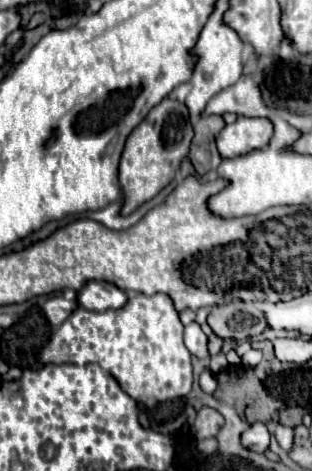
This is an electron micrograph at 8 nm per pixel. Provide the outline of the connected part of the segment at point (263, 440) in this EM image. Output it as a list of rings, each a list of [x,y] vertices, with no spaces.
[[[253,423],[241,437],[243,445],[255,453],[263,453],[269,447],[271,441],[271,433],[267,429],[265,423]]]

